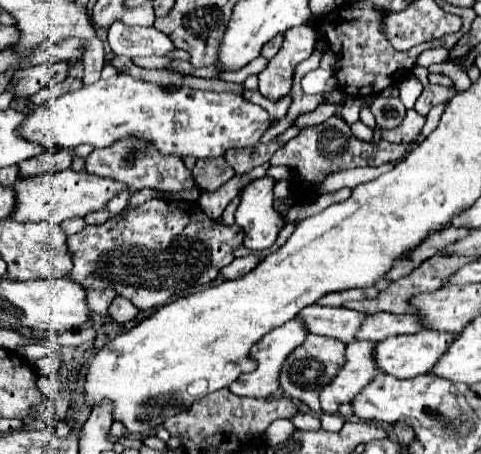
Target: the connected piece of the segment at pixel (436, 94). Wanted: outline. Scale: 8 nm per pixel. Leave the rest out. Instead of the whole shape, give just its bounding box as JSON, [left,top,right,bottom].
[414,85,456,115]

